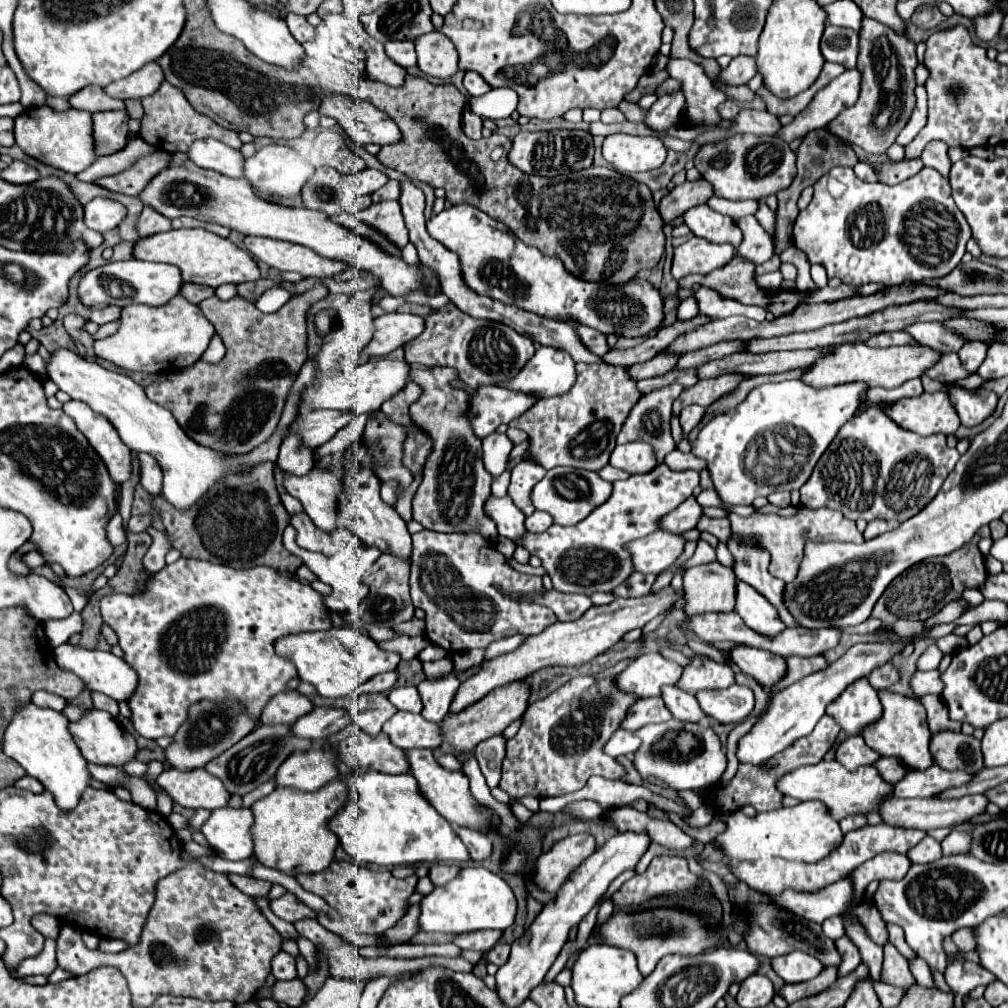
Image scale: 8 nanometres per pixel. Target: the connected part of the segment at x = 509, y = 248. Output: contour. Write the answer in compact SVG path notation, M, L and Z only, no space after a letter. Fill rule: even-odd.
M463 203L443 209L427 221L427 231L449 251L457 253L463 281L477 295L493 297L505 305L517 305L551 319L577 319L605 335L617 333L619 337L645 335L663 321L661 295L647 281L601 285L575 279L565 271L561 259L547 257L539 249L525 245L503 223L471 205Z

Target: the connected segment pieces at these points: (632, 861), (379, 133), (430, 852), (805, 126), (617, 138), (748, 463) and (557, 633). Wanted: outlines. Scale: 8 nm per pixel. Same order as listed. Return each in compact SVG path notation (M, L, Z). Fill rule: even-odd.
M647 831L641 833L619 833L611 837L603 847L595 849L591 857L587 857L577 869L569 873L561 889L555 893L553 901L549 901L541 913L535 917L535 921L529 925L529 929L511 945L511 957L509 961L499 967L495 979L497 979L497 993L505 1001L507 1007L517 1007L521 1001L529 997L529 993L543 981L545 973L557 959L559 951L567 943L567 935L573 927L577 927L583 917L599 903L599 899L605 895L609 883L619 877L627 869L635 869L639 859L645 855L647 847L651 843L651 837Z
M327 95L319 107L319 113L333 117L359 145L395 145L403 141L401 129L387 113L355 97Z
M377 771L349 775L351 801L335 815L329 829L339 837L349 855L381 867L413 863L467 863L471 857L455 829L423 797L413 775L385 775Z
M847 69L837 79L833 79L833 83L821 89L805 111L801 111L789 125L783 125L777 131L777 137L791 143L793 139L799 139L813 129L827 127L829 121L837 117L837 113L841 113L843 109L851 107L857 101L859 91L861 91L861 71Z
M607 135L603 141L603 157L615 171L629 175L637 171L651 171L663 165L667 149L655 135Z
M799 379L759 385L747 395L747 399L741 405L737 405L735 409L723 415L713 417L707 425L703 425L697 439L691 443L691 453L707 463L707 471L713 479L715 491L725 505L753 505L753 499L767 497L773 491L801 489L801 485L805 485L805 481L809 479L815 463L819 461L823 451L829 447L833 437L841 429L841 425L849 417L853 417L853 411L859 405L859 393L863 391L867 391L867 385L859 385L859 383L813 389L801 383ZM769 431L773 431L773 439L779 433L789 443L793 443L793 447L787 447L787 453L781 451L779 457L771 457L769 453L773 451L773 445L767 443L767 439L771 439Z
M667 585L659 591L643 595L643 597L631 597L631 599L615 597L615 601L609 605L599 605L599 607L593 605L577 621L549 625L549 629L545 629L543 633L529 635L525 639L525 643L521 647L517 647L515 651L485 661L485 669L481 669L481 673L477 673L477 677L473 677L473 681L461 683L461 687L457 689L457 693L453 697L453 705L449 711L461 711L461 709L469 707L471 703L479 701L481 697L485 697L495 687L509 685L511 681L525 677L525 673L533 673L541 667L547 667L547 665L569 665L569 667L575 665L575 667L579 667L579 665L591 661L593 657L597 657L599 653L603 653L605 649L613 647L627 631L643 627L653 617L665 613L681 597L683 597L683 591L677 591L671 585Z

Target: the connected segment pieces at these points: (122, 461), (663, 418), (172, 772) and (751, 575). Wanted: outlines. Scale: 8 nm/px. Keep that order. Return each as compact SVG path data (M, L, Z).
M67 401L63 405L63 411L75 419L77 427L83 431L83 435L89 439L93 449L99 453L99 457L105 461L109 475L113 481L123 483L131 477L131 451L121 441L117 429L113 429L111 421L103 415L95 413L89 405L83 405L81 401Z
M667 385L661 389L655 389L641 397L641 401L635 405L633 413L629 415L629 421L625 421L617 443L631 443L631 441L643 441L653 447L653 453L659 463L663 463L665 455L675 449L675 441L671 437L671 405L681 393L681 385Z
M175 767L165 769L157 783L169 793L169 797L189 809L219 809L227 805L229 791L221 785L221 779L213 777L205 769L179 771Z
M731 533L727 547L735 559L733 571L739 581L751 585L757 589L763 597L767 597L781 613L781 619L785 621L787 627L797 627L793 617L789 617L789 611L785 609L781 601L781 593L785 589L785 583L781 579L775 579L767 567L771 563L769 551L765 551L751 535L737 535Z

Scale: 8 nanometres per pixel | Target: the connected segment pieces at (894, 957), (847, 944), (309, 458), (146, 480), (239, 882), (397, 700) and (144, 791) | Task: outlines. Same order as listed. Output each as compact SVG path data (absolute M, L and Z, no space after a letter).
M891 943L885 945L885 959L881 971L881 983L901 989L909 989L915 985L915 977L909 971L909 961Z
M841 937L835 941L835 947L837 951L841 953L841 963L837 967L837 973L839 977L843 977L845 973L851 973L859 963L861 963L861 957L859 957L859 951L857 947L849 941L849 937Z
M287 435L279 447L279 457L275 465L285 475L303 477L313 469L313 451L305 449L295 435Z
M139 453L139 461L141 461L141 485L149 491L149 493L161 493L161 467L157 465L157 461L153 457L149 457L147 453Z
M227 875L229 881L243 893L247 893L249 897L267 897L271 883L269 881L261 881L255 877L247 877L247 875Z
M393 687L389 691L389 701L401 709L401 711L409 711L409 713L421 713L421 697L417 687Z
M127 777L125 779L125 787L131 791L133 795L133 803L145 807L145 809L155 809L157 805L157 795L155 791L147 785L147 781L139 779L139 777Z

